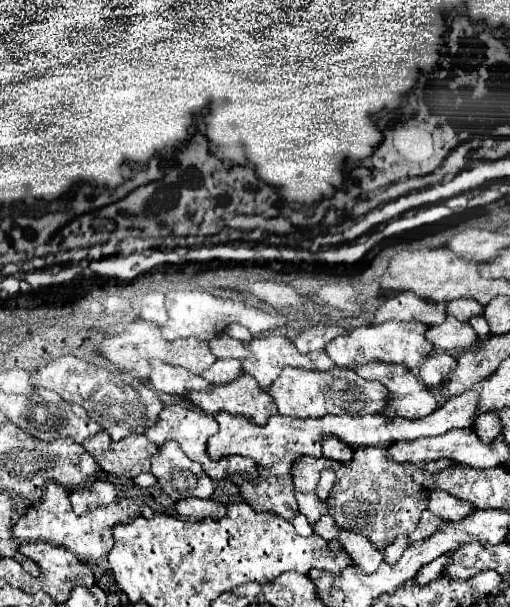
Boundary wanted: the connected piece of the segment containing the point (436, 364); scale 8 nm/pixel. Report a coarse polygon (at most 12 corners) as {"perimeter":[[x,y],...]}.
{"perimeter":[[431,353],[419,369],[429,387],[443,383],[453,371],[455,359],[449,353]]}

